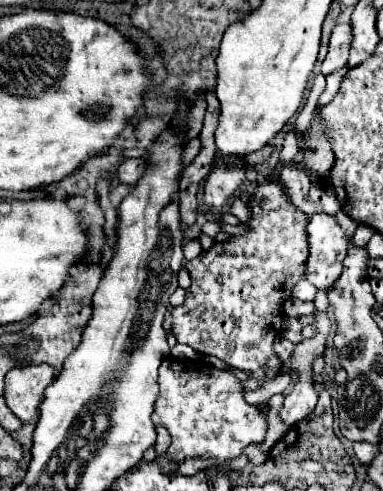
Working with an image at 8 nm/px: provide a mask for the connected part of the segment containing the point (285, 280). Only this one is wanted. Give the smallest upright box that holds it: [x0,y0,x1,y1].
[172,181,308,381]

